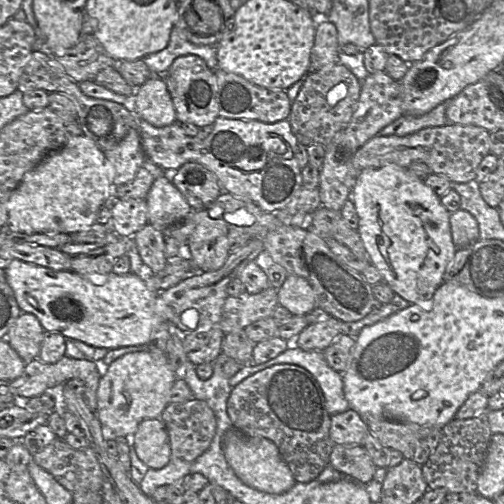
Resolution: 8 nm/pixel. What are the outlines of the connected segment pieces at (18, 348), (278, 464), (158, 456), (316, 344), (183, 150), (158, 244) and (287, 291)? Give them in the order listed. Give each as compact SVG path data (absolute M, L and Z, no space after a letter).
M22 312L9 328L5 340L28 364L38 358L44 332L34 314Z
M233 427L226 431L221 445L227 463L247 486L269 494L283 494L295 485L292 471L272 441L263 437L247 436Z
M161 418L143 420L131 440L139 459L149 468L161 469L170 462L170 440Z
M330 319L308 325L296 339L299 348L306 351L324 351L342 333L343 321Z
M137 117L137 128L146 158L171 173L187 162L198 162L214 174L218 182L232 195L247 198L266 212L283 210L304 187L301 169L297 160L298 140L288 121L264 123L257 120L228 119L218 117L212 125L211 133L204 139L187 136L179 123L155 127Z
M147 223L132 236L143 262L153 273L161 272L167 265L165 233Z
M287 275L282 286L277 290L278 305L288 309L294 316L307 315L316 308L315 294L309 282L297 275Z

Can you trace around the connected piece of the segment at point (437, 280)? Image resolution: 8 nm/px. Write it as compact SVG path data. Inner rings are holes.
M389 164L380 168L363 169L352 189L350 200L355 205L358 215L357 232L369 255L370 264L379 270L384 282L395 294L411 304L424 305L444 282L446 268L458 250L452 238L450 213L442 205L441 197L412 174L409 168Z

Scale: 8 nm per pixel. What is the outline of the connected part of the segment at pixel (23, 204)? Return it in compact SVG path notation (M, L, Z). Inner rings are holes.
M85 135L70 139L63 147L50 152L33 169L28 171L7 203L7 226L25 234L67 233L73 234L89 229L97 223L100 210L112 197L115 171L98 145Z

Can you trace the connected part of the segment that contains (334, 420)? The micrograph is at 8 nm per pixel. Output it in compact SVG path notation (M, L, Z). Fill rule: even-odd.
M351 408L331 416L329 434L335 445L362 445L367 431L366 422Z

